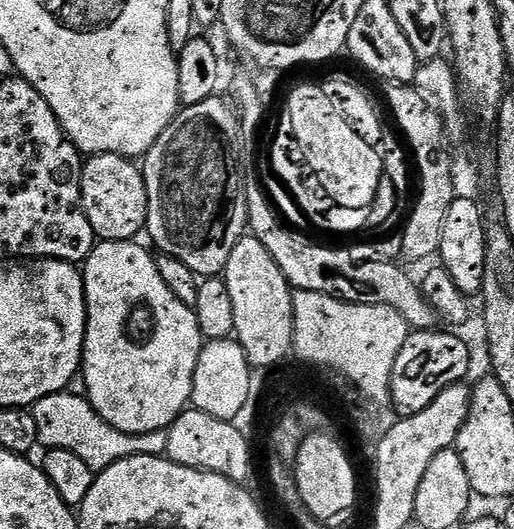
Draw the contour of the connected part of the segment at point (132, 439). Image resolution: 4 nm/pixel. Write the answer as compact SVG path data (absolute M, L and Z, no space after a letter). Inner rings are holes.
M61 392L51 394L42 400L38 400L31 407L34 416L34 424L38 424L38 443L48 450L65 450L74 452L82 461L92 469L99 472L110 468L118 460L126 460L130 456L154 456L155 458L166 455L167 430L146 432L145 434L127 434L120 432L102 416L82 394L70 394Z

